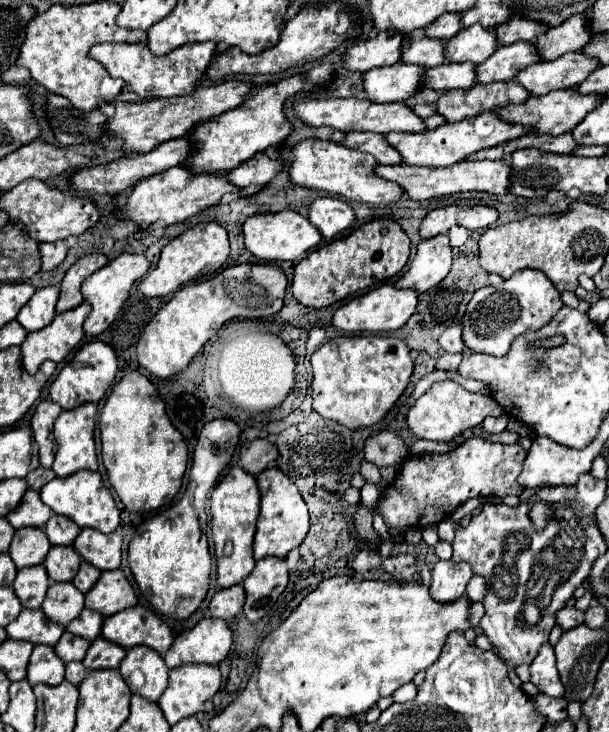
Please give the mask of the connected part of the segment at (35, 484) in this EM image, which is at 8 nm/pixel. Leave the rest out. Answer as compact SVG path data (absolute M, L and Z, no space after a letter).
M38 466L36 470L32 470L32 472L26 476L26 482L28 482L28 488L32 488L32 490L42 490L42 486L48 484L54 476L56 476L54 470Z

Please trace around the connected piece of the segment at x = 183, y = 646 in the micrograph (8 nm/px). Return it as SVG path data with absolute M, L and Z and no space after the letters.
M204 618L192 630L176 636L164 656L168 668L184 664L218 664L232 648L232 630L224 620Z

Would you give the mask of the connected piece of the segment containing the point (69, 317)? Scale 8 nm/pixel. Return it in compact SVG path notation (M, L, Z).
M82 302L74 310L56 314L52 324L48 324L46 328L28 334L22 342L22 364L26 372L34 374L44 360L62 362L70 354L70 350L76 348L82 340L82 324L88 314L90 304Z

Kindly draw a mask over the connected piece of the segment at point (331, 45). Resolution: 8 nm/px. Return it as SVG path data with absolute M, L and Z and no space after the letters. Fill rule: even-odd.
M328 4L328 6L316 6L316 8L304 8L300 10L294 18L288 20L288 24L284 26L284 30L280 32L280 42L256 56L250 54L242 54L242 52L224 52L214 56L214 60L210 62L210 66L206 68L206 76L212 80L230 76L230 74L274 74L274 72L282 72L288 70L292 66L300 66L312 60L318 60L326 56L328 52L332 52L338 44L342 44L348 36L338 36L336 42L336 12L340 10L340 4Z

